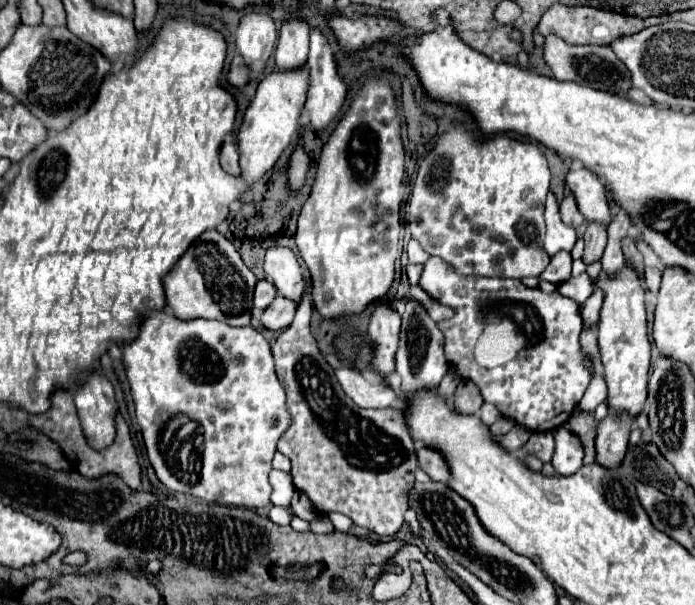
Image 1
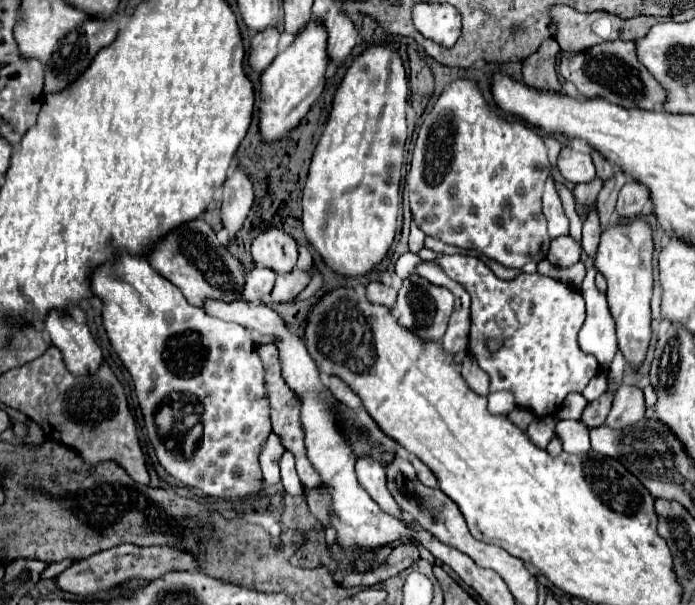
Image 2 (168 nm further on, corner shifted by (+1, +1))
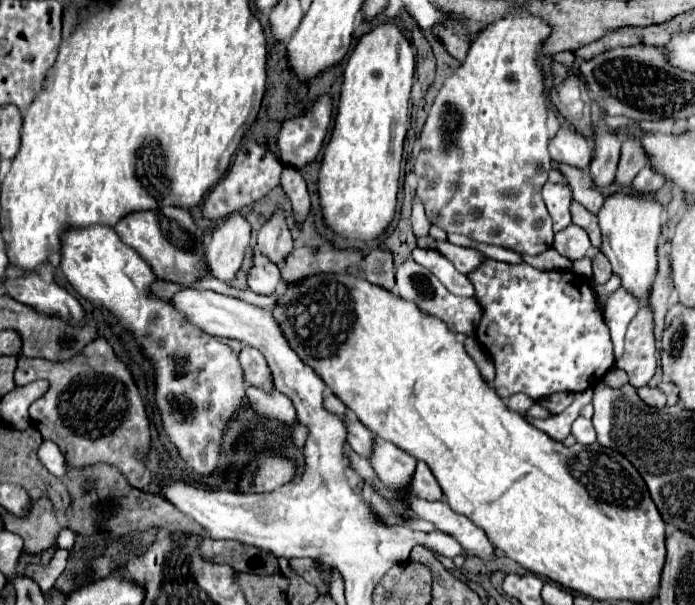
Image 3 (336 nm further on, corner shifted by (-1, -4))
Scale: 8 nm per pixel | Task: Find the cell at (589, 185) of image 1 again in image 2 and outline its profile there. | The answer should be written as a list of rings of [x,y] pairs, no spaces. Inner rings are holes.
[[[562,147],[558,157],[558,169],[570,183],[590,183],[596,179],[596,167],[588,153],[578,153],[572,147]]]

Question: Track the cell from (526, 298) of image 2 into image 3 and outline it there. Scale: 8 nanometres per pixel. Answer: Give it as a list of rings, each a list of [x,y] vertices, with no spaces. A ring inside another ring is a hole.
[[[486,260],[474,274],[468,276],[476,288],[476,298],[482,306],[482,320],[476,328],[476,338],[478,342],[490,352],[492,356],[492,362],[496,366],[496,378],[494,378],[494,388],[496,392],[502,396],[502,398],[508,398],[516,392],[524,392],[528,394],[532,400],[538,400],[538,398],[546,398],[554,392],[582,392],[582,390],[588,390],[592,388],[606,372],[610,366],[614,366],[614,352],[612,352],[612,340],[610,340],[610,330],[604,322],[604,316],[596,304],[596,296],[592,292],[592,284],[588,278],[572,272],[572,270],[550,270],[550,272],[544,272],[544,270],[536,270],[528,264],[506,264],[506,262],[496,262],[496,260]]]

